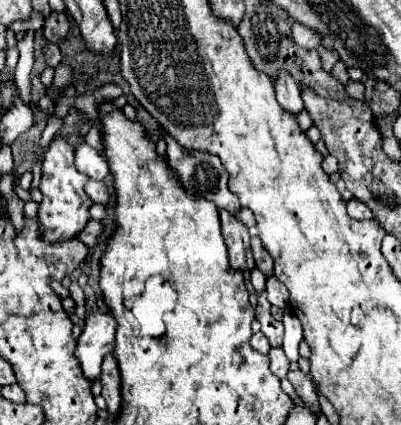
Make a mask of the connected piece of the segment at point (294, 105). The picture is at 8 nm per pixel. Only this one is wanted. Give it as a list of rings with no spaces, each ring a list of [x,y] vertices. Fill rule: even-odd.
[[[283,77],[283,81],[279,81],[279,85],[275,85],[275,93],[277,93],[279,105],[287,113],[297,117],[305,109],[303,99],[301,99],[301,89],[299,89],[299,85],[295,85],[295,81],[291,81],[291,77]]]

